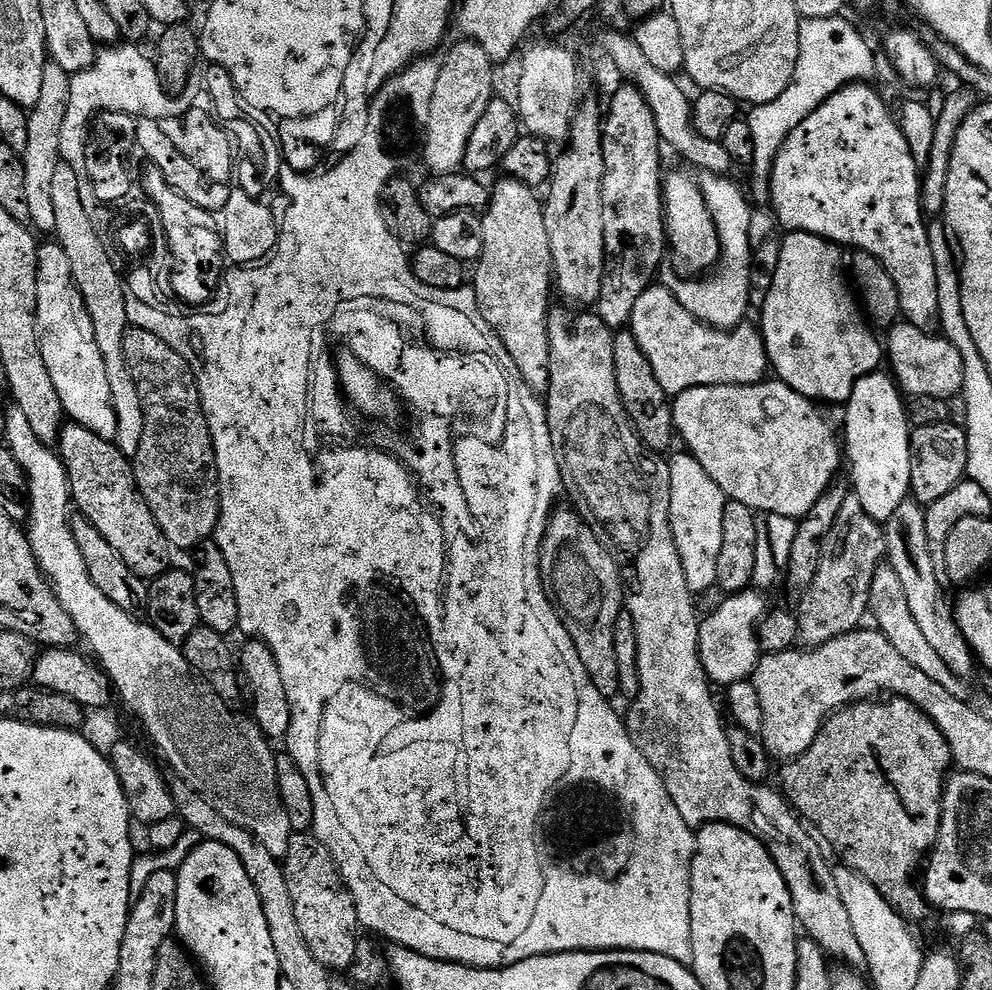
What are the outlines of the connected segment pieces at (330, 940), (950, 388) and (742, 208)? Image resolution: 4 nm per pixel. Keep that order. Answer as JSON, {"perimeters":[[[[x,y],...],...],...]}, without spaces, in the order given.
{"perimeters":[[[[311,831],[293,832],[282,863],[286,882],[290,886],[290,899],[294,902],[294,915],[298,917],[298,930],[302,930],[306,946],[310,946],[310,954],[314,954],[314,958],[318,958],[318,962],[322,962],[324,968],[347,970],[350,962],[354,962],[354,946],[362,929],[358,910],[354,906],[354,898],[348,885],[340,877],[340,871],[330,850],[326,850],[326,846],[322,846],[320,839]]],[[[897,322],[887,329],[886,360],[892,363],[891,375],[901,393],[909,397],[925,396],[951,401],[964,391],[964,363],[962,354],[943,335],[919,328],[907,322]]],[[[724,176],[699,177],[698,183],[720,239],[720,263],[711,274],[704,274],[699,278],[685,278],[675,267],[664,266],[659,270],[658,280],[703,324],[725,330],[739,328],[745,323],[747,316],[744,315],[750,312],[750,270],[754,251],[752,208],[748,205],[743,190]]]]}

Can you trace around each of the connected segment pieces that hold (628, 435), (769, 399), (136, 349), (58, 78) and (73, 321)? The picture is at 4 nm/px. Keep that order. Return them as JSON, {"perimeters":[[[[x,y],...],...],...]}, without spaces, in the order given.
{"perimeters":[[[[568,306],[560,307],[564,308],[553,307],[548,314],[548,337],[550,338],[550,382],[546,393],[548,429],[550,430],[552,445],[556,451],[556,461],[560,463],[560,476],[564,480],[563,491],[566,496],[572,499],[573,505],[571,504],[571,507],[575,509],[580,519],[587,524],[588,529],[604,543],[605,548],[615,553],[616,564],[620,567],[620,575],[626,585],[626,611],[630,614],[630,618],[634,618],[634,626],[638,634],[638,674],[640,675],[640,689],[631,701],[632,709],[629,710],[628,716],[626,712],[626,723],[630,738],[634,742],[634,746],[638,746],[638,750],[642,750],[646,762],[650,762],[650,766],[654,766],[654,770],[658,770],[658,774],[666,781],[666,790],[670,790],[670,798],[674,798],[674,806],[678,806],[678,814],[682,814],[682,818],[686,818],[686,822],[693,830],[699,830],[706,824],[733,824],[735,828],[746,830],[750,835],[764,841],[770,858],[774,858],[778,870],[782,870],[782,878],[786,878],[786,886],[790,890],[792,909],[796,915],[797,925],[803,931],[804,928],[808,931],[805,933],[816,941],[816,944],[823,950],[825,957],[831,958],[833,961],[835,961],[834,959],[840,960],[836,962],[850,968],[867,969],[866,954],[862,954],[862,942],[858,942],[858,934],[854,934],[856,924],[850,922],[850,910],[846,910],[846,902],[842,902],[842,894],[838,894],[838,882],[833,865],[828,858],[822,856],[819,846],[811,840],[805,821],[797,815],[792,805],[775,787],[773,787],[774,789],[768,788],[772,786],[767,783],[755,784],[746,778],[742,778],[742,774],[738,774],[738,766],[734,766],[734,758],[730,758],[730,742],[728,741],[726,720],[724,724],[723,718],[720,717],[720,708],[716,705],[715,698],[712,697],[713,685],[710,683],[707,674],[704,673],[704,667],[700,661],[698,634],[700,633],[701,617],[696,616],[696,604],[692,601],[694,593],[692,587],[686,582],[686,570],[682,566],[682,558],[678,554],[678,546],[672,533],[669,461],[663,455],[653,454],[644,447],[644,444],[636,437],[636,431],[633,430],[626,410],[622,406],[618,394],[618,378],[614,378],[614,342],[612,341],[614,332],[604,324],[602,318],[595,311],[573,310]]],[[[768,378],[758,384],[747,384],[746,386],[698,386],[694,390],[686,390],[680,396],[672,400],[672,425],[676,427],[679,439],[684,439],[683,447],[699,462],[702,470],[714,478],[714,482],[724,491],[728,500],[737,500],[743,506],[751,508],[756,514],[784,515],[794,521],[806,515],[824,497],[824,492],[837,479],[836,471],[842,468],[842,444],[838,439],[838,432],[828,425],[828,420],[819,412],[817,405],[798,394],[790,386],[783,384],[779,378]]],[[[129,327],[124,335],[124,357],[132,370],[134,386],[142,398],[142,442],[138,442],[138,454],[131,457],[132,469],[136,475],[136,485],[162,534],[166,534],[173,549],[195,550],[201,542],[215,533],[220,517],[220,483],[216,469],[214,442],[210,438],[210,426],[202,410],[198,386],[186,358],[178,350],[170,350],[162,338],[150,334],[150,330]]],[[[49,62],[44,65],[42,74],[42,95],[28,113],[30,122],[30,142],[26,142],[26,150],[22,153],[26,170],[26,199],[30,206],[30,224],[37,233],[55,233],[54,201],[52,201],[52,180],[58,166],[62,163],[60,151],[64,141],[66,110],[70,106],[70,82],[72,76],[62,66]]],[[[55,242],[41,243],[36,254],[36,333],[42,358],[46,362],[46,370],[50,370],[54,390],[58,390],[58,398],[62,398],[65,417],[73,424],[86,426],[86,430],[94,430],[98,438],[115,441],[118,418],[114,414],[110,378],[106,378],[106,362],[102,358],[102,350],[98,350],[94,322],[90,322],[86,302],[72,276],[70,258],[66,258],[66,250],[62,250],[62,246]]]]}

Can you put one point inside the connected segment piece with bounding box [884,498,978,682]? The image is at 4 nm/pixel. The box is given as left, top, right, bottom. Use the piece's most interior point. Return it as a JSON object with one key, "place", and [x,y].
{"place":[907,549]}

